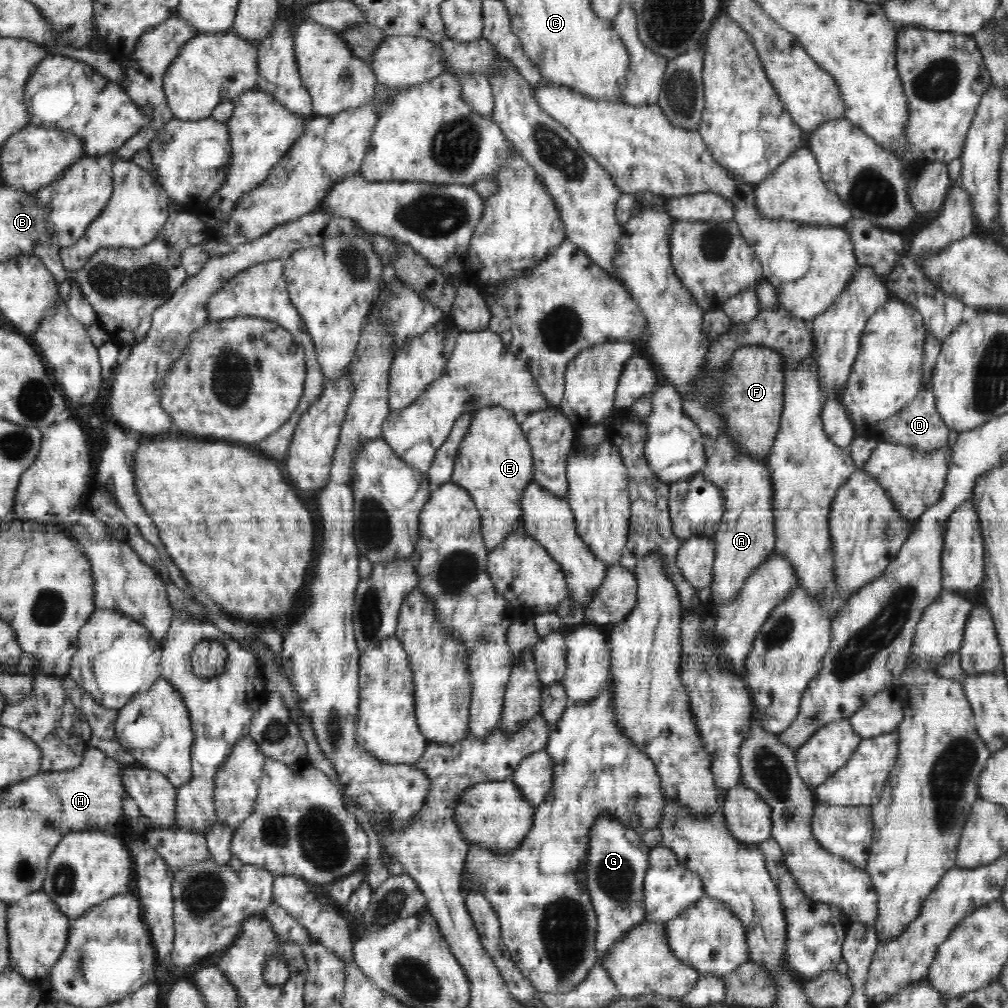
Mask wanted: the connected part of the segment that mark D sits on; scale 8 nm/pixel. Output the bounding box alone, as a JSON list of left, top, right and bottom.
[875,332,949,451]

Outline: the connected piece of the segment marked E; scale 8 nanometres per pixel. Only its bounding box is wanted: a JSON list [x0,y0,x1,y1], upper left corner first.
[451,407,534,552]

